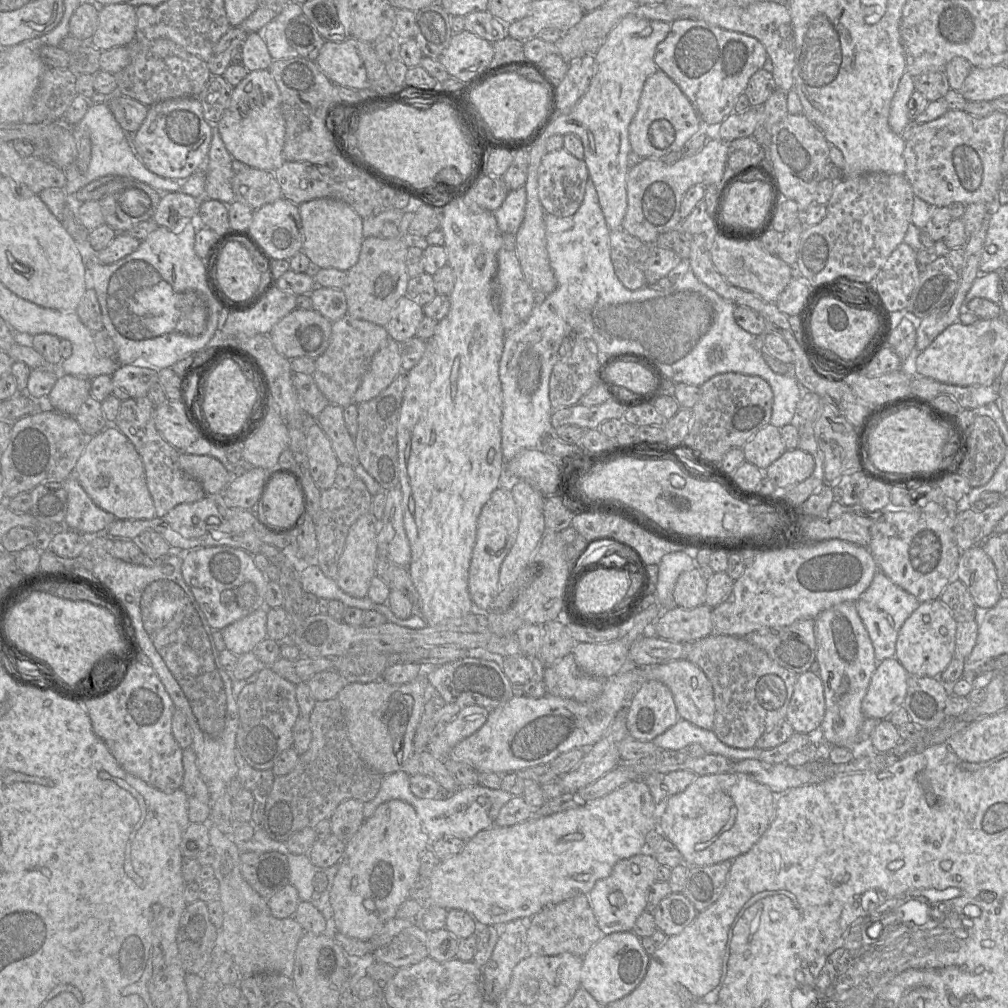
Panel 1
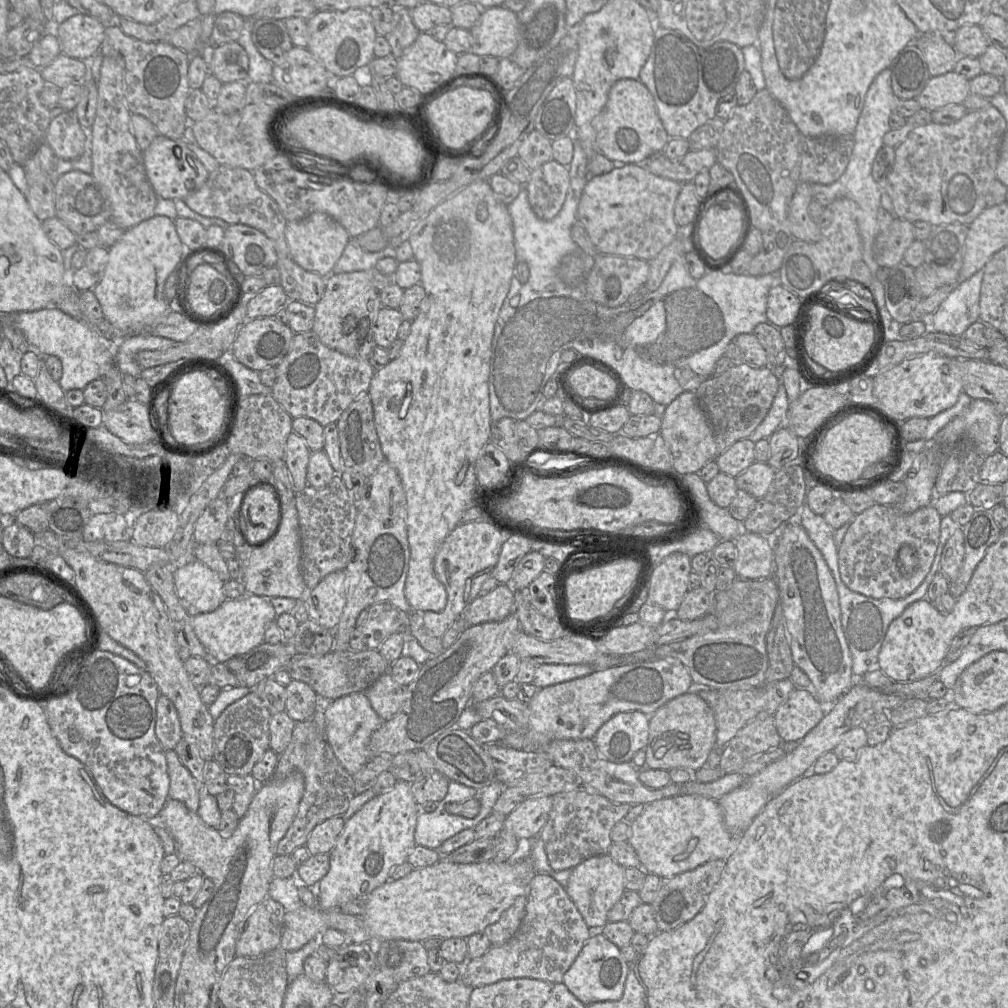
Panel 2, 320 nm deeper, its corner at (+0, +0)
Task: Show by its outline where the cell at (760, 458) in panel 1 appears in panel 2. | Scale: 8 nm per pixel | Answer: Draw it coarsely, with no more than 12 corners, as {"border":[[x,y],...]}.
{"border":[[736,441],[716,458],[734,478],[755,461],[755,443]]}

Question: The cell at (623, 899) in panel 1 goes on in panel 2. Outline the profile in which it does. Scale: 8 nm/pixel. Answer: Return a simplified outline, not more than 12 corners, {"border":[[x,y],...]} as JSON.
{"border":[[608,854],[572,869],[565,889],[591,931],[626,890]]}

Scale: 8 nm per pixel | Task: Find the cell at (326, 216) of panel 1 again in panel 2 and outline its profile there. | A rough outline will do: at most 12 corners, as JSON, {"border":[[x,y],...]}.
{"border":[[314,212],[287,221],[291,258],[327,277],[350,235]]}

